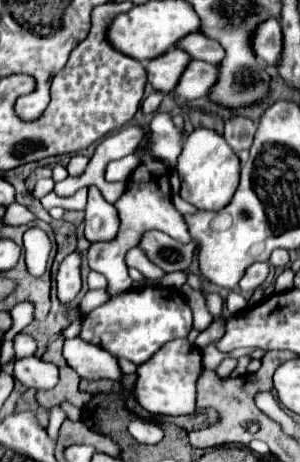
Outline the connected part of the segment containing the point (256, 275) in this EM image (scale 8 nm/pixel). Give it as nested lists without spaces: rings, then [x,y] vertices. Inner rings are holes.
[[[253,263],[253,265],[245,271],[245,275],[243,275],[241,283],[239,283],[239,289],[241,289],[243,293],[247,293],[247,291],[251,293],[251,291],[259,289],[261,283],[265,281],[267,273],[269,273],[269,265],[267,265],[267,263]]]

